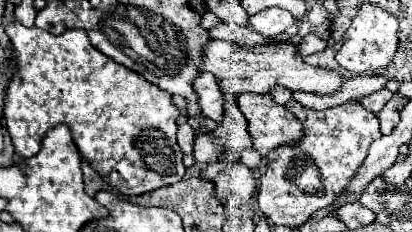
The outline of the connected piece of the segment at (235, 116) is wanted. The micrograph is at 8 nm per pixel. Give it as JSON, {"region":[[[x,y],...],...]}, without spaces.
{"region":[[[226,95],[224,123],[208,135],[198,135],[194,141],[196,163],[216,163],[226,149],[240,153],[242,149],[252,149],[252,137],[248,133],[248,121],[236,105],[236,95]]]}

